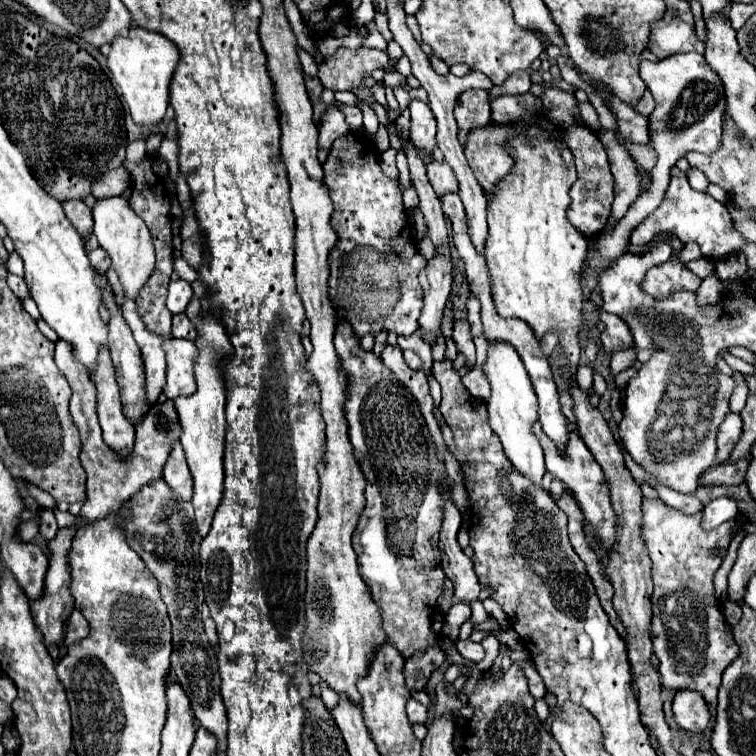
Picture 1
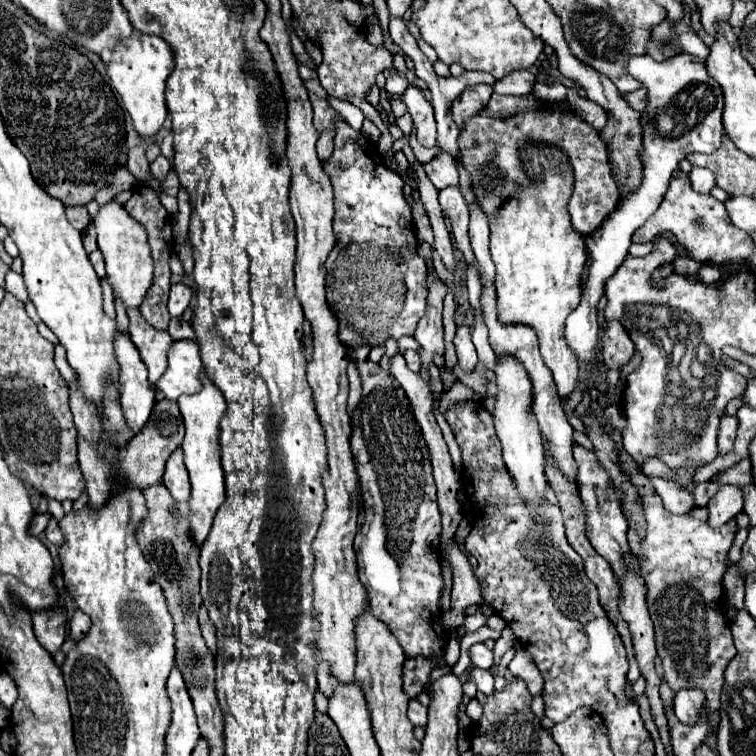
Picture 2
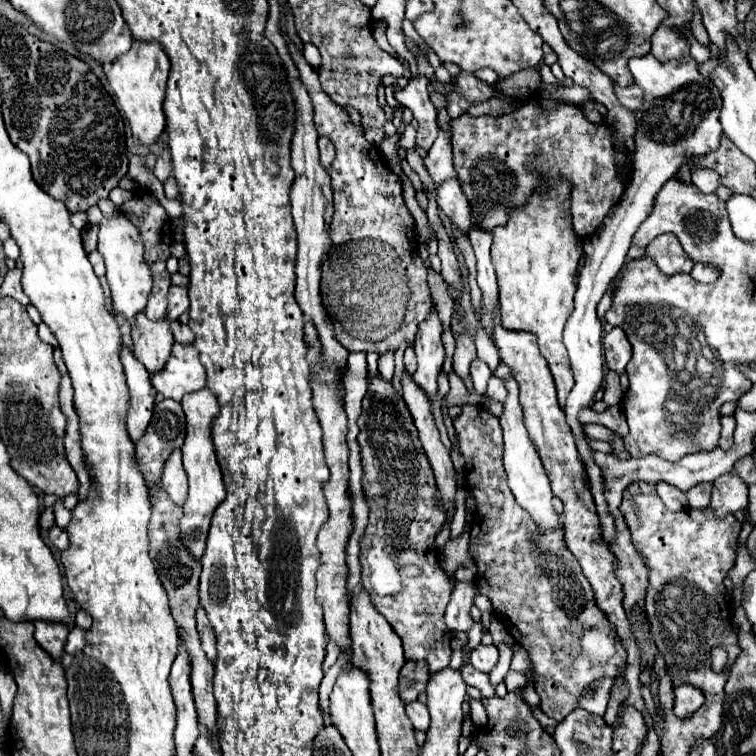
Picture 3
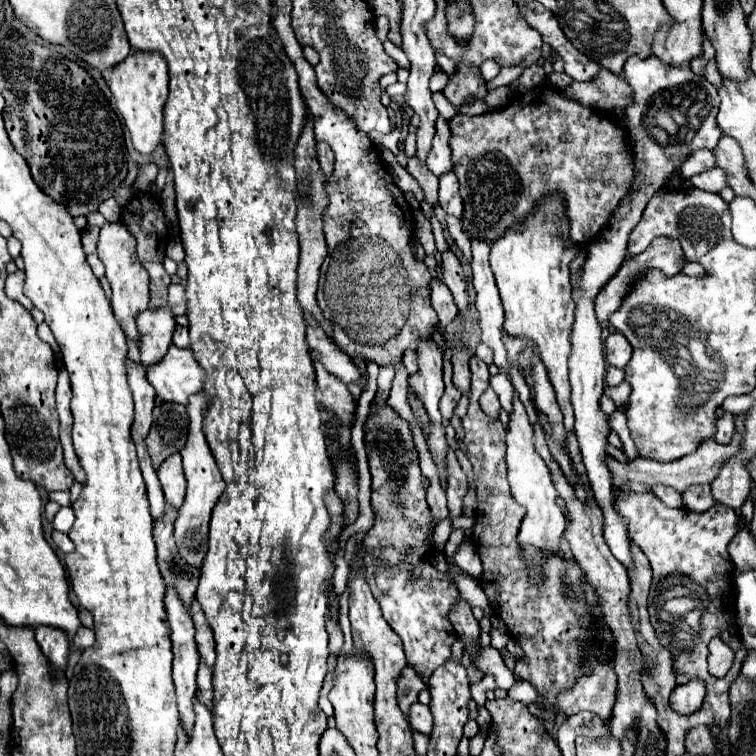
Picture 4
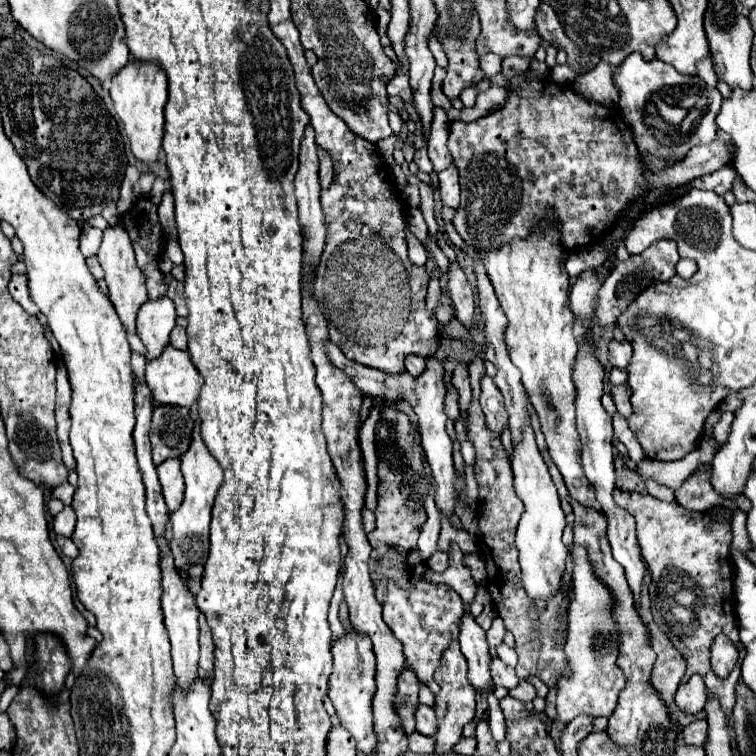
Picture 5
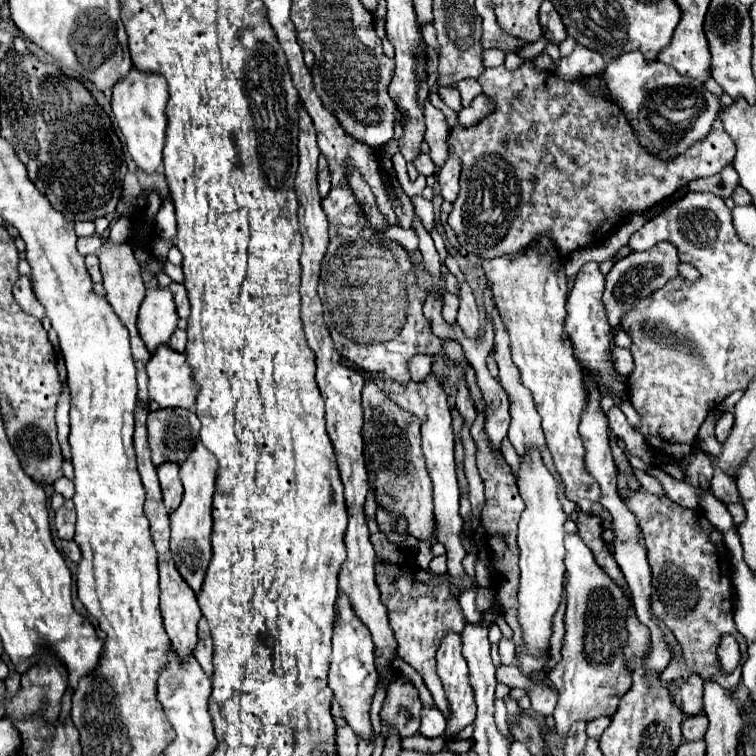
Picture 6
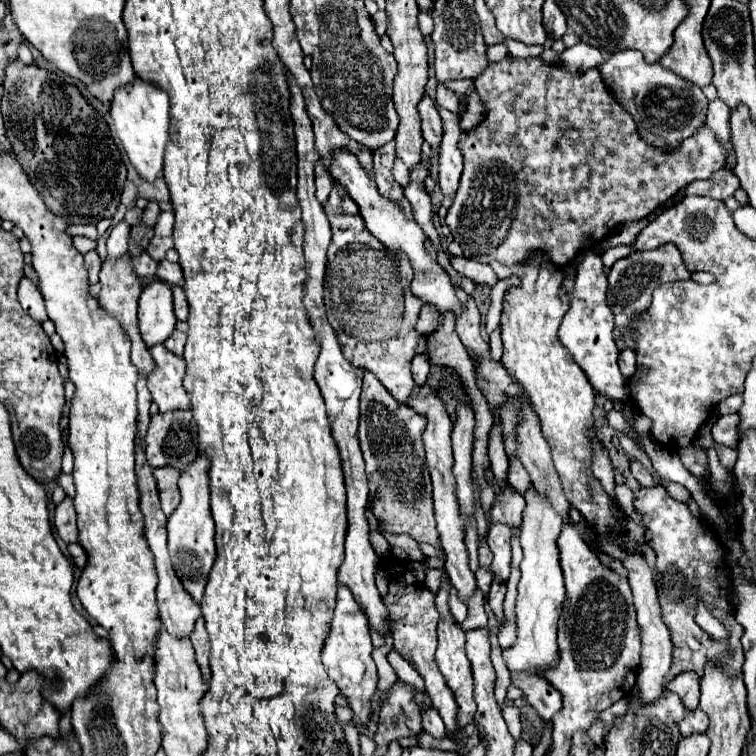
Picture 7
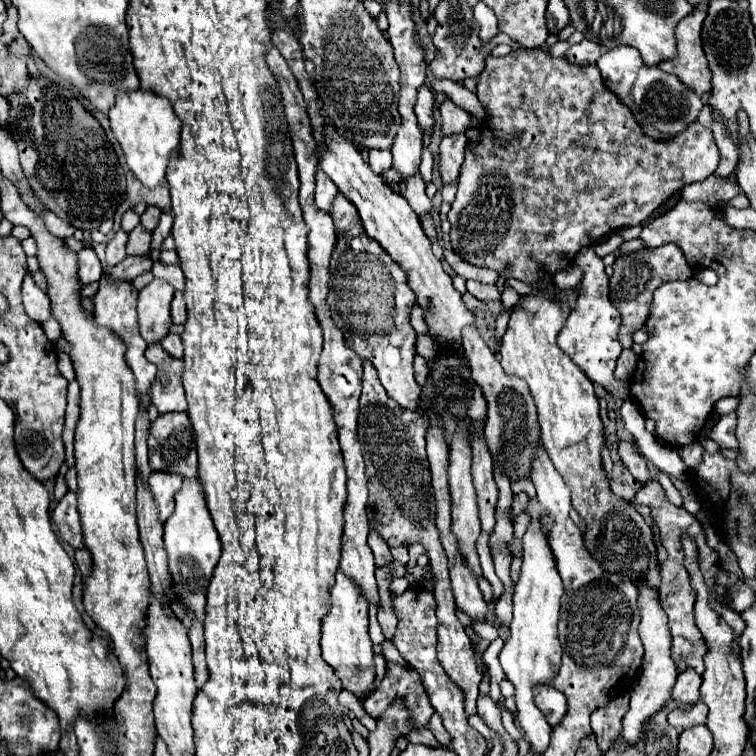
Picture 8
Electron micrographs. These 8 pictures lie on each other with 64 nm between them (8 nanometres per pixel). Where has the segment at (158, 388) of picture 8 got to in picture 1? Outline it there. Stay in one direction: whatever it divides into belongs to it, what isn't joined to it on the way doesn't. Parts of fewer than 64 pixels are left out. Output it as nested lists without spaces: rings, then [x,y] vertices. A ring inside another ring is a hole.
[[[170,338],[164,342],[164,352],[168,360],[168,382],[164,394],[168,400],[178,396],[190,396],[196,392],[194,382],[194,358],[198,354],[194,342],[182,338]]]

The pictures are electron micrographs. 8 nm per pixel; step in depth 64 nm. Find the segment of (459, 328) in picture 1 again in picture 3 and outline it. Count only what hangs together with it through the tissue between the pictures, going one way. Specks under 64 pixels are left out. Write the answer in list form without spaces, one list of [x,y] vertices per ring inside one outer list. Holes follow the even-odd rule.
[[[462,332],[456,336],[456,352],[454,352],[454,372],[464,380],[470,376],[470,362],[476,358],[476,348],[472,338]]]

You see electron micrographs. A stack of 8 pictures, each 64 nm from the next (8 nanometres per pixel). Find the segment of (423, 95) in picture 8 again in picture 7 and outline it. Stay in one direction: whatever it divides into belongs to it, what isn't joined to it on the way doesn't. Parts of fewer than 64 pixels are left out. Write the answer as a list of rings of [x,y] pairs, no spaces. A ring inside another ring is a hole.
[[[424,96],[420,100],[418,110],[420,110],[420,116],[422,116],[422,136],[432,146],[432,150],[438,152],[440,150],[440,140],[442,140],[442,134],[444,134],[440,114],[438,114],[434,102],[428,96]]]

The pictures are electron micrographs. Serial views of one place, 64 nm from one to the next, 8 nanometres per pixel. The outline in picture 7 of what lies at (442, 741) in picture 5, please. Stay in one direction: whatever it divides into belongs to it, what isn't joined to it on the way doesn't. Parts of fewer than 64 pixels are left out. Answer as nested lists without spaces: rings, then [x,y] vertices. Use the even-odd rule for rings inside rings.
[[[444,582],[438,590],[438,596],[436,596],[436,608],[442,616],[440,624],[438,624],[438,650],[436,650],[436,664],[438,664],[438,670],[442,672],[448,688],[452,690],[454,698],[456,698],[456,704],[458,704],[458,726],[466,726],[468,722],[472,722],[474,714],[476,714],[476,702],[474,702],[474,684],[472,684],[472,668],[468,664],[468,658],[466,658],[466,652],[464,652],[464,630],[456,624],[456,620],[452,618],[450,614],[450,606],[448,606],[448,582]]]

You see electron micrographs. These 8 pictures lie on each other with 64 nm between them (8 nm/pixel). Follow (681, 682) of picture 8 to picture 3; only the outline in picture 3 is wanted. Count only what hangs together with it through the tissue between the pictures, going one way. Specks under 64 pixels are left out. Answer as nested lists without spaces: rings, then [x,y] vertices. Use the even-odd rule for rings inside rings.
[[[684,684],[674,688],[674,712],[678,718],[690,718],[704,704],[702,690]]]

